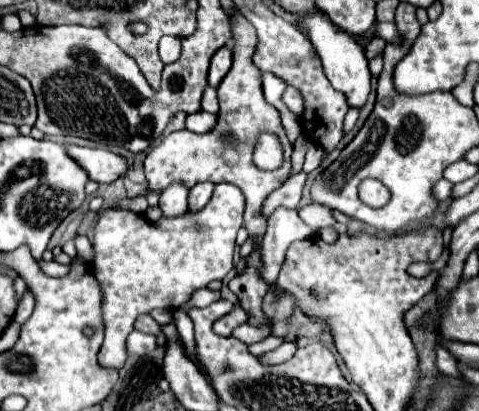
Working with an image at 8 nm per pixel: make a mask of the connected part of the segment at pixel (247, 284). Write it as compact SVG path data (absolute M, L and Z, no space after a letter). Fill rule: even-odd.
M256 251L250 253L248 269L244 271L244 275L234 277L228 283L228 287L230 287L230 291L236 293L242 309L248 313L248 325L266 329L270 325L270 319L262 311L262 299L268 291L268 285L260 279L260 275L258 275L260 263L256 263L254 259L256 259Z

